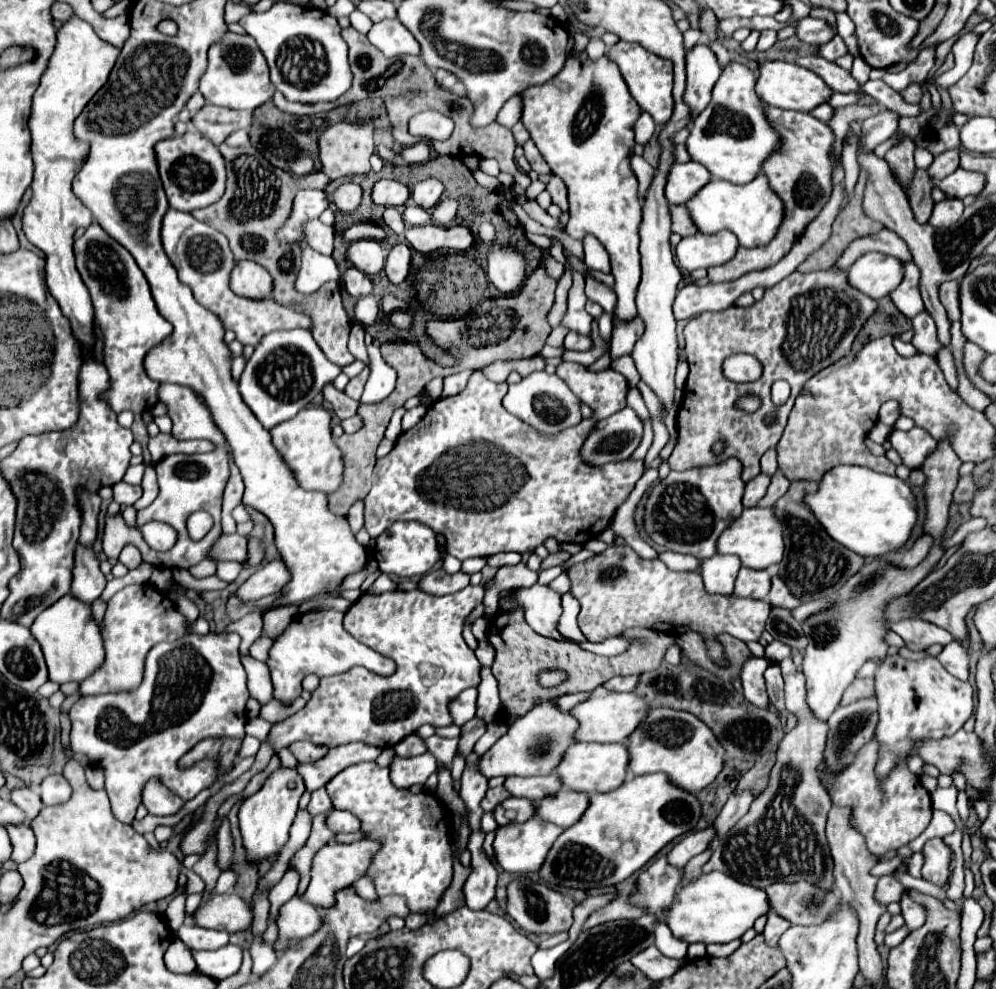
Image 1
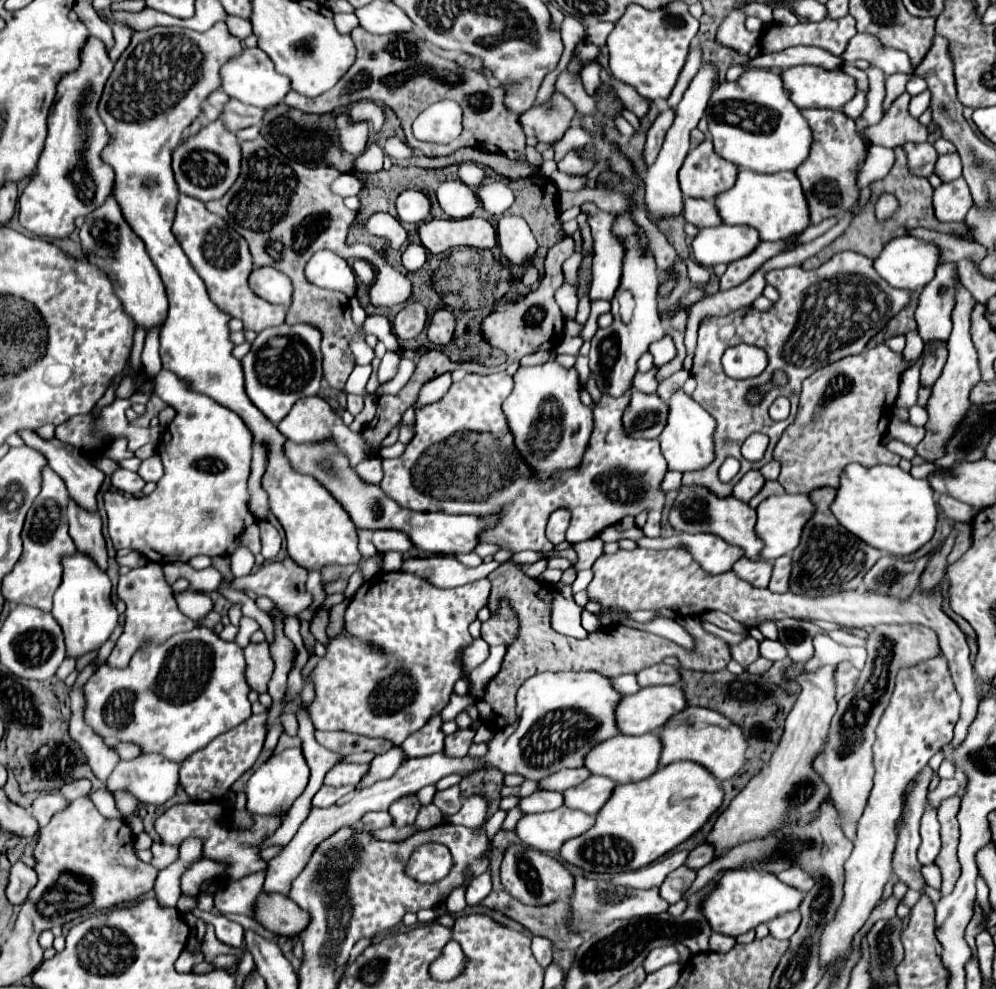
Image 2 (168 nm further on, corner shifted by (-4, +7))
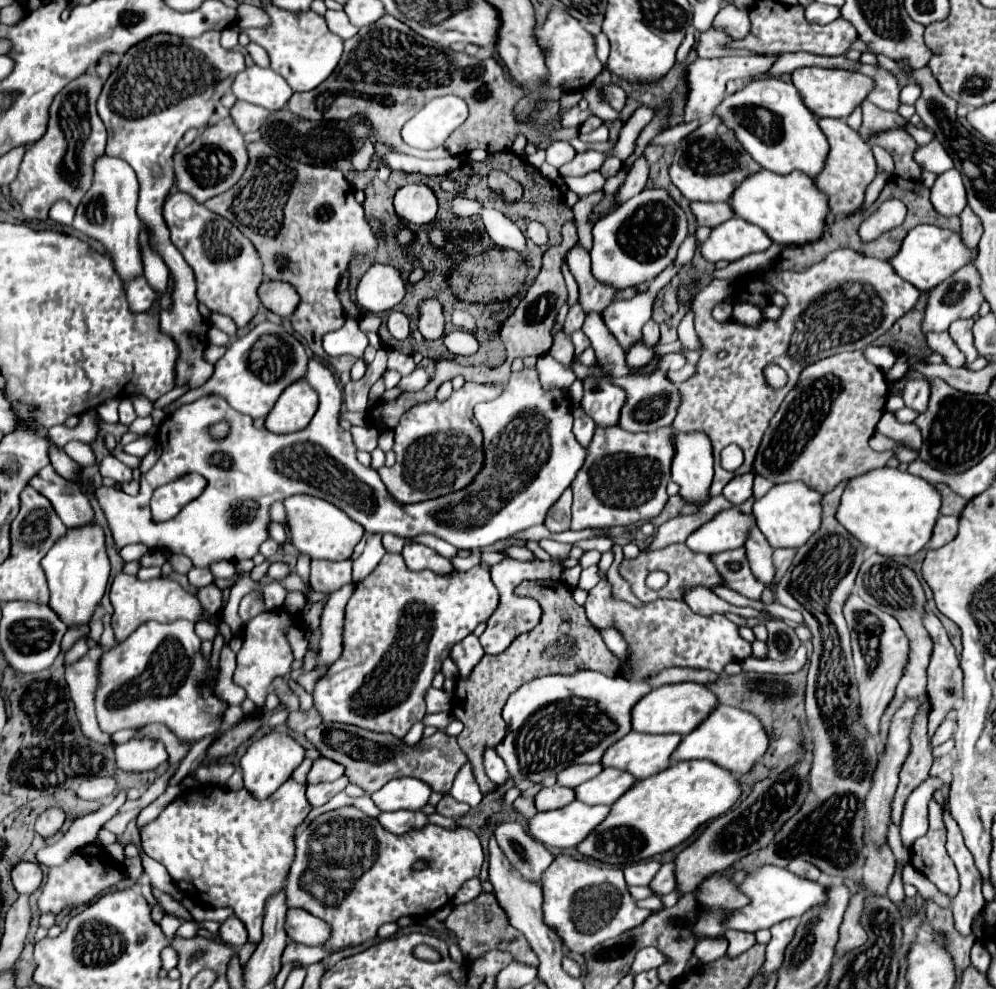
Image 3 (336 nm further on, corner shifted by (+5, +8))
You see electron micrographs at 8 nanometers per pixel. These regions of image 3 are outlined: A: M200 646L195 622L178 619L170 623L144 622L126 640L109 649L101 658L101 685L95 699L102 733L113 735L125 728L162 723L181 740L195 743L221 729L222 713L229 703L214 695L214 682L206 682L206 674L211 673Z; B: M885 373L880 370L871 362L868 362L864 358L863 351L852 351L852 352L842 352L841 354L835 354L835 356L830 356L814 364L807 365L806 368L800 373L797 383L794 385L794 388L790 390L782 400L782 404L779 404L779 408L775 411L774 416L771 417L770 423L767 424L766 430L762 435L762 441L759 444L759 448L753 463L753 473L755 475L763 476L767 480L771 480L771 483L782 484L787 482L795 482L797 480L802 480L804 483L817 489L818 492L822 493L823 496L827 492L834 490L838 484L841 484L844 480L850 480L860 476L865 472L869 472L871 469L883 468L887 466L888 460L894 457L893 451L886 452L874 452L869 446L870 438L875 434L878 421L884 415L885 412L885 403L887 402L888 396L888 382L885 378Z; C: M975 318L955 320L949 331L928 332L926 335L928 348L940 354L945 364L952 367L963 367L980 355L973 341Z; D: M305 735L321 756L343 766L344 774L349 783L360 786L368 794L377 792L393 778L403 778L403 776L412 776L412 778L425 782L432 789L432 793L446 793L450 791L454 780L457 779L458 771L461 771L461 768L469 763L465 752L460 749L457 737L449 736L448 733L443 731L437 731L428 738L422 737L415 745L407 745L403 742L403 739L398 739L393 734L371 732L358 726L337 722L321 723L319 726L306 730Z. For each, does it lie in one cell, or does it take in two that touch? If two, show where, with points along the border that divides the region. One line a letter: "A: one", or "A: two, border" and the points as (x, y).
A: one
B: one
C: two, border (949, 331), (949, 335), (962, 353), (965, 362)
D: one

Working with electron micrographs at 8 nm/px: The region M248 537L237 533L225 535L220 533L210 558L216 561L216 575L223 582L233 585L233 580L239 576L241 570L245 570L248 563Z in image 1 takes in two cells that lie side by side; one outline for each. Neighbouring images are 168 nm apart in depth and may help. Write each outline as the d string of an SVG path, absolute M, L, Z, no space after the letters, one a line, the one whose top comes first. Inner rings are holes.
M220 533L213 549L210 552L210 558L214 561L233 560L241 562L247 566L248 563L248 537L240 536L237 533L225 535Z
M220 560L216 561L217 573L216 575L223 582L233 585L233 580L239 576L241 570L245 570L246 566L241 564L241 562L235 562L233 560Z

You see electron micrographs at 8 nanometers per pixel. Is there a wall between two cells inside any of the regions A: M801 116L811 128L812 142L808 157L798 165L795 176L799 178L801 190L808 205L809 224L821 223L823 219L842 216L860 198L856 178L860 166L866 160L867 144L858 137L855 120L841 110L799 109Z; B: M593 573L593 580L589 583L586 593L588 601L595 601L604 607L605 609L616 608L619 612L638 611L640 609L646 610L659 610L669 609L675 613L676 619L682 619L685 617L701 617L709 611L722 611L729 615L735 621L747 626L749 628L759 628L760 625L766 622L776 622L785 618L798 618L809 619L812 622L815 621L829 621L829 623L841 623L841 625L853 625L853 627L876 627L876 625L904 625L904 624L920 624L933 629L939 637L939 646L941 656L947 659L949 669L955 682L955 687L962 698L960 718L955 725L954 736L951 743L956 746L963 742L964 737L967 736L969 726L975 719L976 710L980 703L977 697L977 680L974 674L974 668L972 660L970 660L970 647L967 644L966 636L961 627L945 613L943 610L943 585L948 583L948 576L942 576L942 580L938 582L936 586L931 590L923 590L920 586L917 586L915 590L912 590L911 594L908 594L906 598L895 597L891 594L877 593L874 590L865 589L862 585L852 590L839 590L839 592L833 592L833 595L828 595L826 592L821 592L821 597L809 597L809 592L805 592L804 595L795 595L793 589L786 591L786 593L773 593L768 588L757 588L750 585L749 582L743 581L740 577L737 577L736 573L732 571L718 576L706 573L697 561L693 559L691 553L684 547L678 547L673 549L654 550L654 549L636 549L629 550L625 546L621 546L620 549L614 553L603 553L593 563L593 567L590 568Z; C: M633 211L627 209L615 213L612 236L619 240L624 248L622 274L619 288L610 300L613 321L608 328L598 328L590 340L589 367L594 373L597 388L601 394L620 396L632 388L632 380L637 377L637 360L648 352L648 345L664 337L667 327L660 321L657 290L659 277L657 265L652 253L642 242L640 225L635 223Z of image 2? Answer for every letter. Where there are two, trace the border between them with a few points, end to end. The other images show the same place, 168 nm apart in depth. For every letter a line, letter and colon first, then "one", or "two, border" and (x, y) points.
A: one
B: one
C: one

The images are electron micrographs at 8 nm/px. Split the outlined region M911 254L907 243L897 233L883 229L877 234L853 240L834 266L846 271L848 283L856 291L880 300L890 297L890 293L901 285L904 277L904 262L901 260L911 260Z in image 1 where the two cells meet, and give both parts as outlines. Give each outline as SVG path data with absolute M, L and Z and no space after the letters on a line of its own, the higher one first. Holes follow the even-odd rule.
M883 229L877 234L853 240L834 266L846 271L857 259L869 252L881 252L900 260L911 260L912 254L907 243L897 233Z
M869 252L861 256L846 270L848 283L856 291L864 292L874 300L890 297L901 285L904 266L899 258L881 252Z

